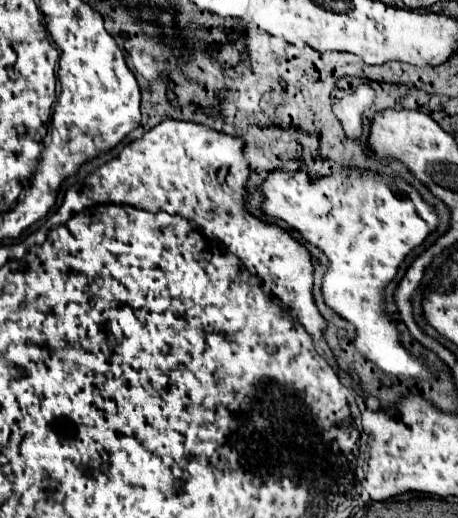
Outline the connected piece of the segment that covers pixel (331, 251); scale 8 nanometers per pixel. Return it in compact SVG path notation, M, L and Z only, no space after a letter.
M288 160L284 162L284 170L274 170L268 174L266 182L262 184L264 190L264 212L270 218L286 220L288 226L300 232L300 236L324 250L324 254L330 258L328 272L324 276L322 292L326 304L338 312L342 318L350 320L356 326L356 348L362 352L368 360L372 360L380 370L394 376L410 376L410 378L432 378L430 368L420 360L408 354L408 350L400 342L400 334L396 326L388 320L384 314L384 302L382 294L386 284L396 276L398 266L402 264L404 256L408 256L416 246L424 242L424 238L436 230L438 218L428 206L420 194L408 186L402 180L392 178L380 178L372 172L360 172L360 170L338 170L336 174L328 178L320 178L312 182L306 176L306 168L302 160Z

